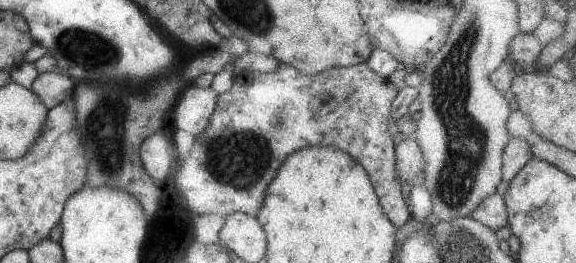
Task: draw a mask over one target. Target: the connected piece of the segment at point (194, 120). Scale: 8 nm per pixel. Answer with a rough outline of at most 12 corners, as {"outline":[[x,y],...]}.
{"outline":[[192,85],[173,108],[175,128],[197,136],[214,109],[216,92]]}

